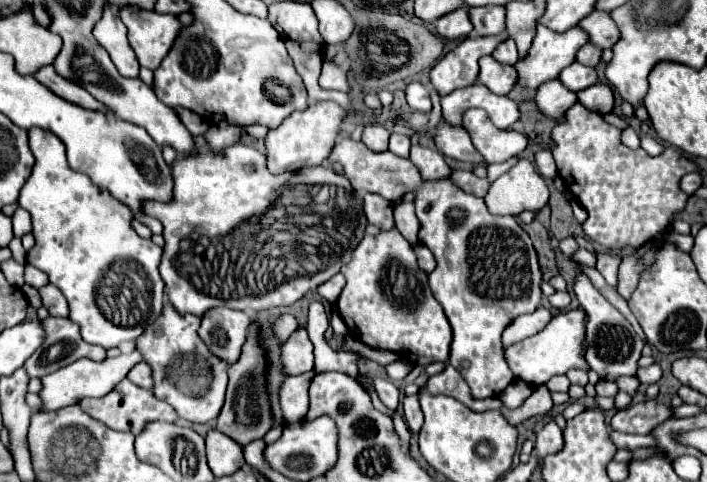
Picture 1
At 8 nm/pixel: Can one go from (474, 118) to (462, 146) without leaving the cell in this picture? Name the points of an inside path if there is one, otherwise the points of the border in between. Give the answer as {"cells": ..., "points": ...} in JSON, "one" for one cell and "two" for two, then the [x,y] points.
{"cells":"two","points":[[463,128],[470,134],[474,147],[476,147],[476,149],[479,151],[479,154],[482,154],[483,160],[486,160],[487,164]]}

